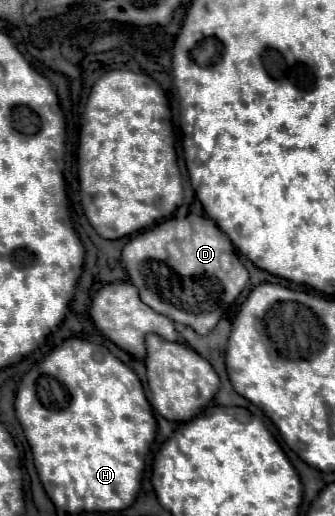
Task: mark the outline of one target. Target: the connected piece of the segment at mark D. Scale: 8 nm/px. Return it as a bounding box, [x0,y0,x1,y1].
[121,213,249,336]

